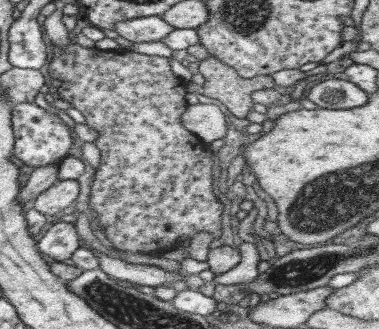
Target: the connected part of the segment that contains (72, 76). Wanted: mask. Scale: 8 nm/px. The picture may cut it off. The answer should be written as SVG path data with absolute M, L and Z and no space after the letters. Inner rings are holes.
M75 41L69 43L65 49L54 45L53 53L52 61L47 64L47 67L49 67L49 76L63 83L59 88L59 96L61 96L61 99L73 104L83 114L86 124L100 134L99 138L93 142L101 151L101 160L100 165L95 169L95 178L91 183L89 198L91 208L95 209L99 214L97 223L99 223L101 231L104 231L106 237L113 243L112 247L117 249L117 251L126 251L128 253L153 254L176 247L179 244L179 237L183 237L183 235L193 237L193 235L197 235L199 232L207 232L213 239L220 236L223 205L215 193L213 193L213 153L208 153L206 143L193 133L190 133L183 125L182 116L188 107L186 101L186 82L182 81L171 71L169 58L149 56L134 52L131 49L102 51L96 47L85 48Z

